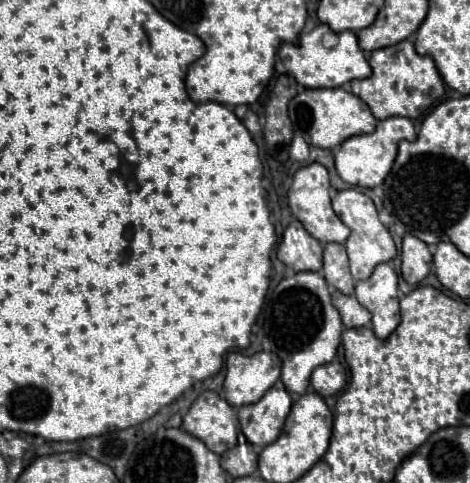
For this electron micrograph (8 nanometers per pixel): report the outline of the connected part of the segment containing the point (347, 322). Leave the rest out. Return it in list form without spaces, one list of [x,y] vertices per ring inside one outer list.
[[[335,290],[333,292],[333,306],[339,310],[345,328],[359,328],[359,326],[367,326],[371,322],[369,310],[363,308],[355,296],[347,296],[347,294]]]

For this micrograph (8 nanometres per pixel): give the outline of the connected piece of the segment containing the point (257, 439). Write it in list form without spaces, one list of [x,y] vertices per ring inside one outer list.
[[[269,388],[267,394],[249,406],[239,408],[239,424],[245,438],[255,446],[267,446],[271,444],[289,414],[291,408],[291,396],[285,388]]]

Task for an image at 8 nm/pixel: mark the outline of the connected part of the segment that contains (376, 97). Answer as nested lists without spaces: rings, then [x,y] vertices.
[[[409,40],[375,50],[369,64],[373,74],[363,80],[353,80],[351,92],[371,108],[377,120],[385,120],[389,116],[405,116],[411,120],[421,118],[445,92],[445,84],[435,68],[435,62],[429,56],[419,56]]]

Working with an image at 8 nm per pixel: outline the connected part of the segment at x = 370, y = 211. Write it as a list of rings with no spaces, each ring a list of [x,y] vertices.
[[[353,188],[351,190],[341,190],[333,198],[333,210],[341,218],[341,222],[347,228],[351,228],[351,234],[345,242],[345,248],[347,248],[347,254],[349,254],[349,266],[351,266],[353,280],[369,278],[377,264],[389,262],[389,260],[395,258],[395,254],[397,254],[395,242],[391,238],[389,230],[381,224],[381,220],[377,216],[377,208],[367,194],[359,192],[359,190],[353,190]]]

